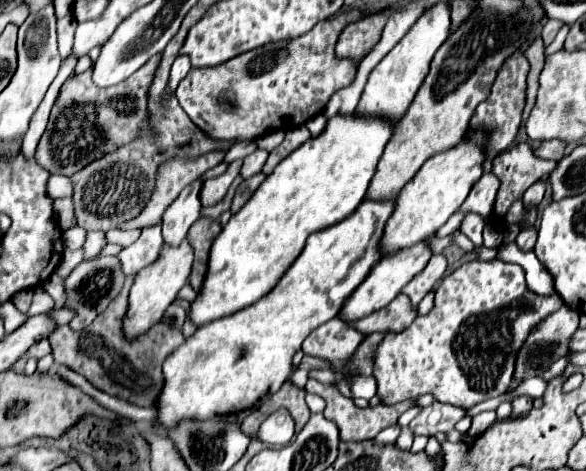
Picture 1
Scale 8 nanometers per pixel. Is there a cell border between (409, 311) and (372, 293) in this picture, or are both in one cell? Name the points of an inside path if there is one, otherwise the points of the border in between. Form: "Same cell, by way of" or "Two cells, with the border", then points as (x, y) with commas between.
Two cells, with the border (352, 325), (354, 321), (362, 320), (369, 316), (369, 314), (388, 306), (402, 293)

